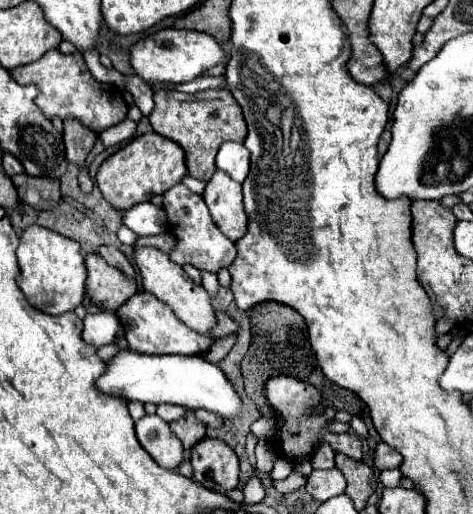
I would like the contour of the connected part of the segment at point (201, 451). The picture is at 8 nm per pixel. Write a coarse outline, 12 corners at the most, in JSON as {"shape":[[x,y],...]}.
{"shape":[[219,438],[191,448],[193,480],[215,492],[239,482],[237,454]]}

